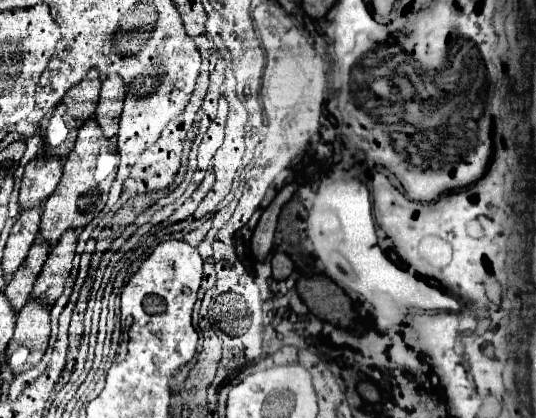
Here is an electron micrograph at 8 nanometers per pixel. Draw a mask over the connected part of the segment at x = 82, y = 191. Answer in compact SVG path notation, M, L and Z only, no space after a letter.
M90 118L84 122L84 126L78 132L74 150L66 156L64 160L64 170L62 170L62 180L56 188L56 192L46 200L44 204L44 212L40 218L40 238L46 238L46 242L50 242L50 246L54 246L58 242L58 238L72 228L84 228L92 222L92 218L106 206L106 198L108 198L108 190L112 180L116 178L116 168L110 168L110 178L108 182L98 184L94 180L94 172L98 166L98 156L100 152L110 146L110 142L104 138L102 130L98 128L96 120Z

